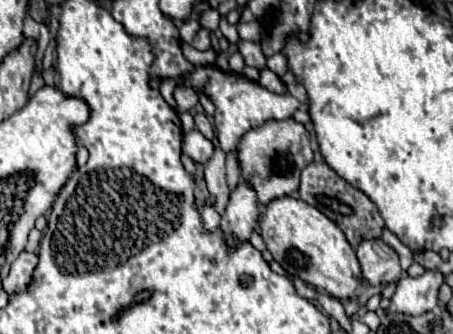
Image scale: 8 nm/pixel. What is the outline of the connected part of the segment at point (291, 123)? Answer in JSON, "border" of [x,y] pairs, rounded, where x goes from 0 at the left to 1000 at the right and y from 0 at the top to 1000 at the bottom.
{"border":[[[649,356],[587,362],[534,404],[521,470],[530,488],[530,536],[565,572],[570,608],[587,614],[587,602],[605,602],[605,590],[649,590],[658,578],[667,506],[689,488],[689,440],[675,386]]]}

